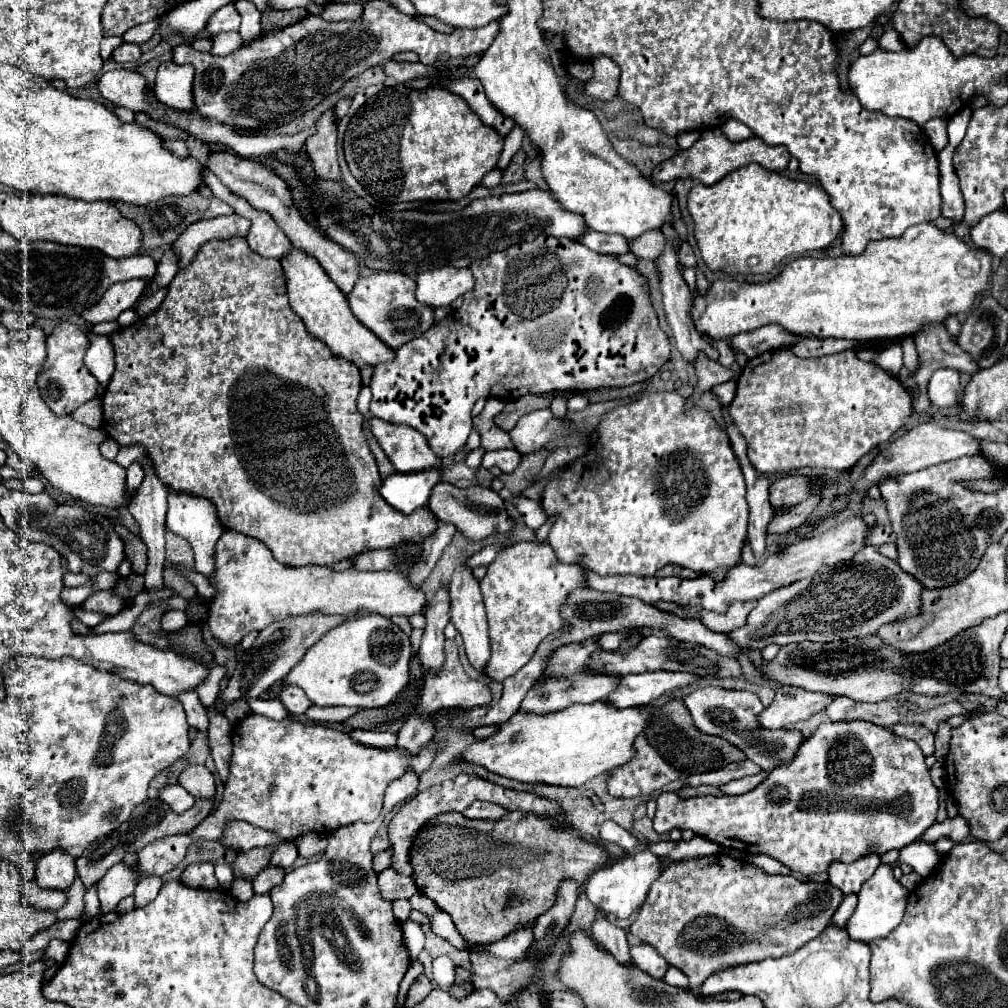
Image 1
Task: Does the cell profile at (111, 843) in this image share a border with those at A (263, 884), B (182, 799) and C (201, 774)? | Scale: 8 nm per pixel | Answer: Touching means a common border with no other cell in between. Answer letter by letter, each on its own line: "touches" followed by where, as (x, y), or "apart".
A: apart
B: touches (176, 811)
C: touches (204, 798)

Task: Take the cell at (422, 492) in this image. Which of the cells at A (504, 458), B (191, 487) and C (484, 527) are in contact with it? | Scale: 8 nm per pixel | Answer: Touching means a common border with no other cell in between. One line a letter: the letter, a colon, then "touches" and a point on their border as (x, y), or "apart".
A: apart
B: touches (392, 506)
C: touches (431, 491)

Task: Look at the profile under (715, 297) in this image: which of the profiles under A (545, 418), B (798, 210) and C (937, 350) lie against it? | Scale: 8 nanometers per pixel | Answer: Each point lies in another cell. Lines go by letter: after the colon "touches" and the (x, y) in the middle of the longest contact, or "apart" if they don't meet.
A: apart
B: touches (793, 257)
C: touches (928, 323)

